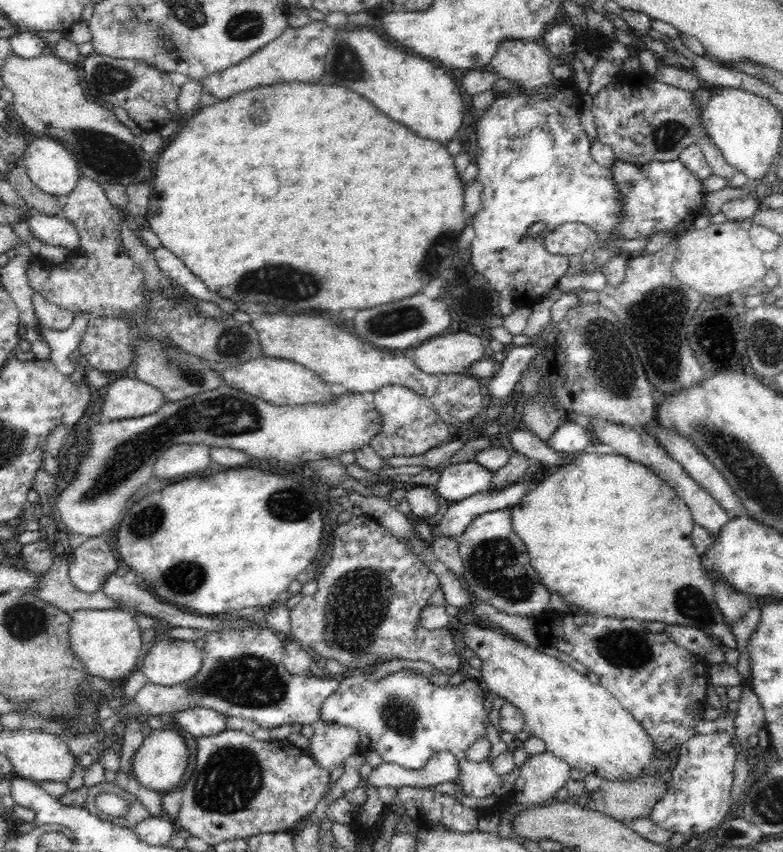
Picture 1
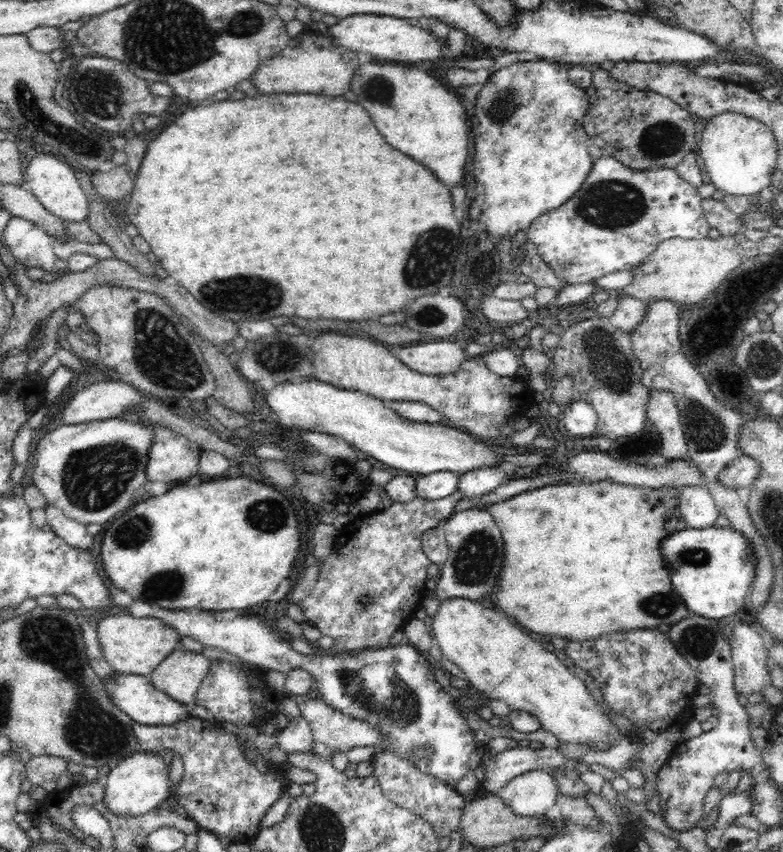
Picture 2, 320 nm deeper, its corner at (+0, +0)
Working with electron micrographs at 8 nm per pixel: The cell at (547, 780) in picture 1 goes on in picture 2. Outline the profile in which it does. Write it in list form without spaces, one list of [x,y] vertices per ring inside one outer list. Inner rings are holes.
[[[536,770],[515,776],[496,794],[520,816],[541,816],[555,805],[560,792],[555,771]]]

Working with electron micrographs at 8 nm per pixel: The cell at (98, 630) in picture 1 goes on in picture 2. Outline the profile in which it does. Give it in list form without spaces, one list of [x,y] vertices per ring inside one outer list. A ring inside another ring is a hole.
[[[128,613],[104,614],[100,620],[97,618],[96,634],[105,660],[120,675],[149,677],[168,654],[181,648],[179,643],[182,635],[160,618],[134,618]]]

